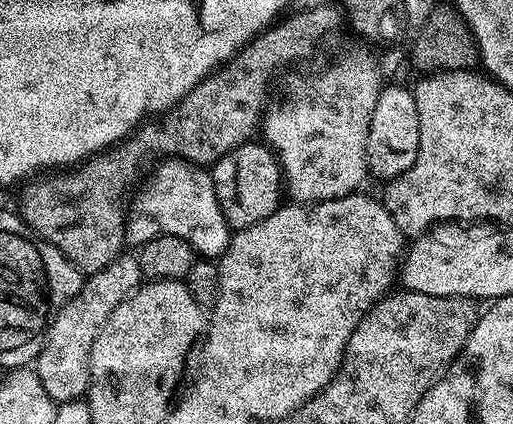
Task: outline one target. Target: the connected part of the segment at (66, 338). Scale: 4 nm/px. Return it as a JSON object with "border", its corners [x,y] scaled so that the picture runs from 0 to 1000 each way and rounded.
{"border":[[[238,601],[201,630],[201,639],[172,646],[160,660],[152,691],[129,710],[127,722],[103,748],[68,854],[76,903],[103,948],[154,946],[172,929],[177,818],[216,733],[224,733],[224,724],[232,724],[232,715],[248,708],[277,670],[275,632],[265,604]]]}

